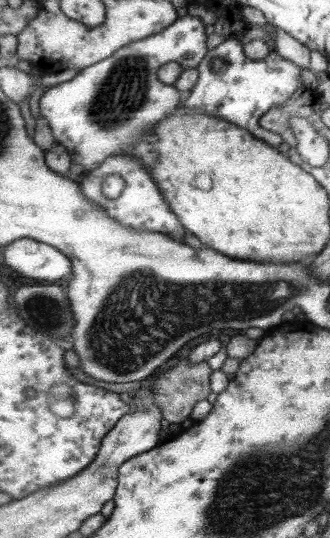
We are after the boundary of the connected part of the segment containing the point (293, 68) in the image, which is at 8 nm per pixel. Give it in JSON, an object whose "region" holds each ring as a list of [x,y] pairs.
{"region":[[[229,39],[207,50],[195,69],[197,79],[183,106],[195,108],[247,130],[254,138],[268,143],[268,146],[278,147],[282,144],[280,135],[264,130],[259,124],[259,118],[274,105],[287,101],[302,85],[299,79],[302,68],[284,60],[275,50],[270,50],[262,60],[252,60],[243,53],[239,41]]]}

